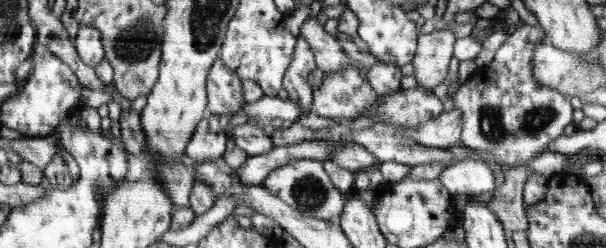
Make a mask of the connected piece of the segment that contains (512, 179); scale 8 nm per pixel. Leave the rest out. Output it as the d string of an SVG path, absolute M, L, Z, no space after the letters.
M525 166L507 169L503 185L492 192L493 197L488 202L491 212L495 212L507 232L526 231L529 226L525 216L527 206L523 201L523 189L525 179L529 179L533 173L531 168Z

